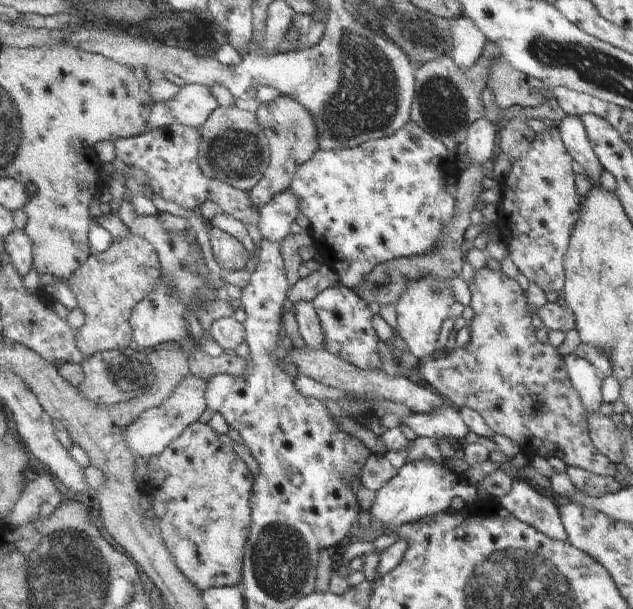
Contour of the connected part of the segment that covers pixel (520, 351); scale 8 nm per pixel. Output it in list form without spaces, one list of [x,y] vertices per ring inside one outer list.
[[[482,267],[473,274],[468,290],[468,306],[473,311],[473,317],[467,324],[469,343],[462,348],[455,346],[441,358],[417,362],[417,381],[427,382],[455,410],[466,407],[479,414],[494,435],[502,435],[515,442],[528,460],[535,456],[559,459],[566,466],[578,467],[601,477],[615,478],[617,472],[614,467],[595,450],[588,438],[587,414],[567,381],[557,349],[536,340],[524,292],[517,282],[504,276],[501,271],[493,272]]]

